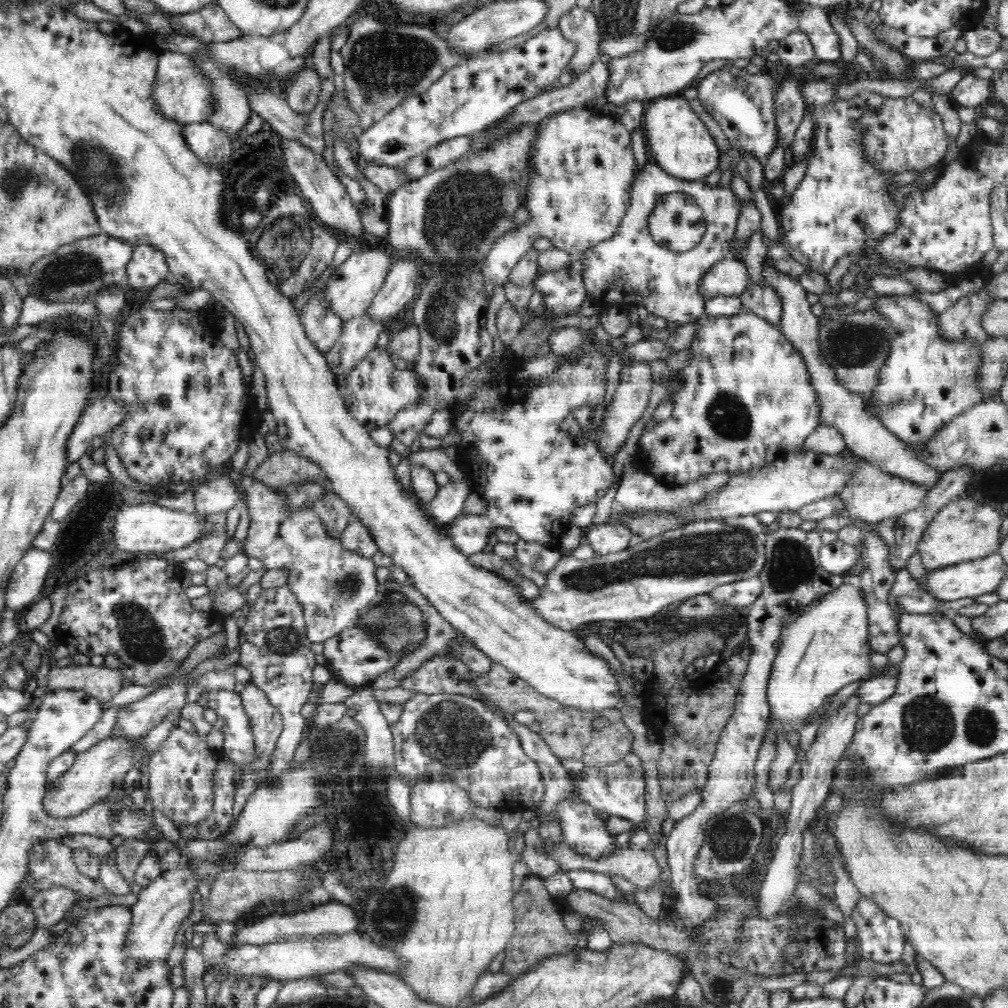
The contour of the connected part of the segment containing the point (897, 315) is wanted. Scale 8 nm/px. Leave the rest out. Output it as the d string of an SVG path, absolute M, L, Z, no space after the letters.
M881 295L878 296L877 305L870 309L882 313L890 321L890 328L894 329L894 333L896 333L890 342L890 354L880 370L878 386L871 391L870 403L874 403L874 406L870 410L874 413L874 417L880 419L882 425L899 440L909 447L910 444L917 446L924 444L940 428L948 426L948 422L958 418L958 414L966 414L966 409L984 400L982 392L977 387L979 348L977 348L976 339L970 338L956 342L939 338L938 313L934 313L928 303L912 297L894 299Z

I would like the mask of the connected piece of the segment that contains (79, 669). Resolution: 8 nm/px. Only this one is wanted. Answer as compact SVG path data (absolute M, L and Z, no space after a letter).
M71 664L52 666L47 674L47 688L52 690L83 690L102 703L111 701L122 690L122 674L106 665Z

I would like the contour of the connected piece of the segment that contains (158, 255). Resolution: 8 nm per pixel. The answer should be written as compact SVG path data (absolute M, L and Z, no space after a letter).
M146 244L134 247L125 271L123 284L128 289L141 291L156 287L169 274L163 253Z

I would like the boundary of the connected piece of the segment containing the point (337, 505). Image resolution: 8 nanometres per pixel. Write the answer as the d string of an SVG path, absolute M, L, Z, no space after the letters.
M334 493L326 494L314 502L311 509L324 521L326 533L330 537L340 537L353 517L350 506Z

